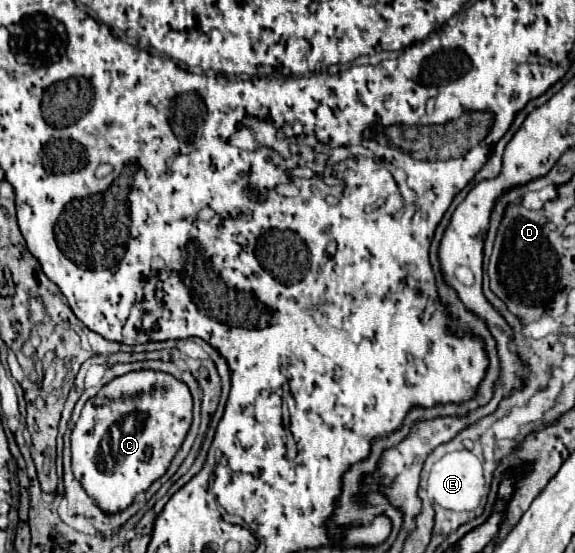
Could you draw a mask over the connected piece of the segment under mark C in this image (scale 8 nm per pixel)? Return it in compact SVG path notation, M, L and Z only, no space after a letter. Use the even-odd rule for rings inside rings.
M135 370L117 376L87 400L75 422L71 434L73 474L103 510L119 512L167 472L187 436L191 418L191 392L173 374Z

